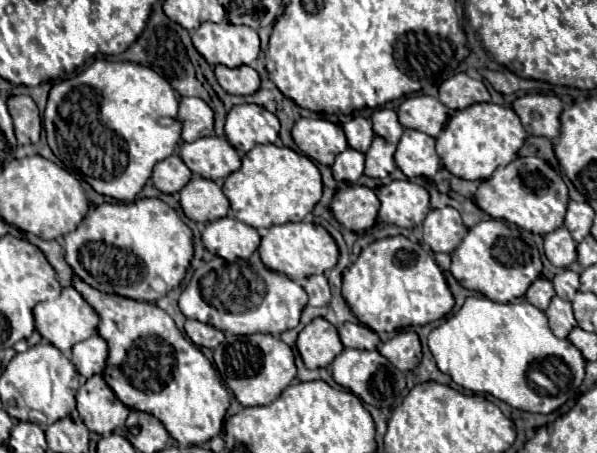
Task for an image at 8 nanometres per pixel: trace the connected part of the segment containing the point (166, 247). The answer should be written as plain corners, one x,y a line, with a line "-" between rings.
139,198
129,204
101,204
65,236
65,260
89,286
143,302
157,302
173,288
179,288
193,258
193,232
177,212
159,198

